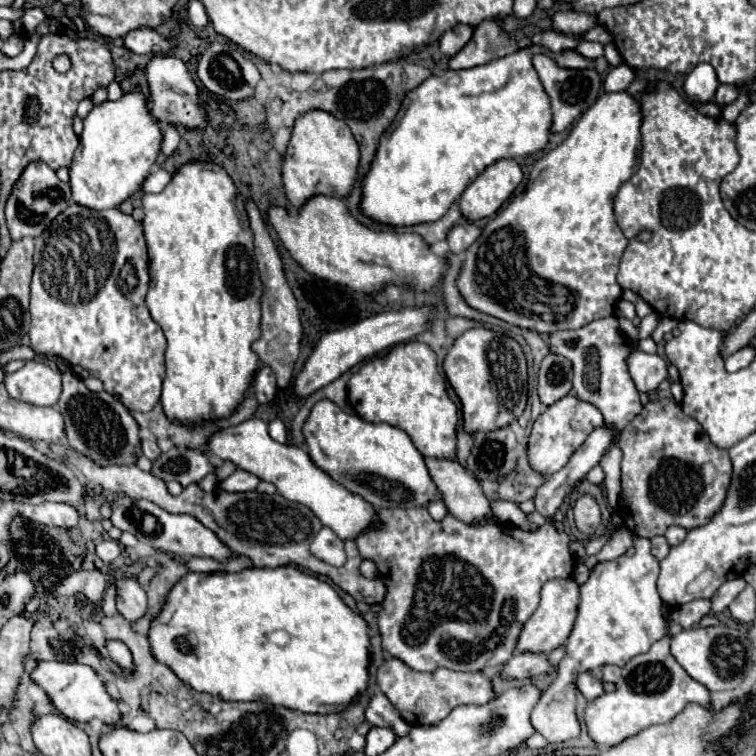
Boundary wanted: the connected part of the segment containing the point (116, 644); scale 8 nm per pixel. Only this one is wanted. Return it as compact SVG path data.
M108 641L106 649L120 667L130 667L130 649L120 641Z

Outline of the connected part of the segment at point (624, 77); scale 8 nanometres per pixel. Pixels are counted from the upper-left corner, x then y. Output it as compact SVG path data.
M624 61L616 67L612 67L612 71L608 73L606 77L606 83L604 83L604 91L612 93L612 91L626 91L628 85L634 81L636 73L632 67L628 67Z

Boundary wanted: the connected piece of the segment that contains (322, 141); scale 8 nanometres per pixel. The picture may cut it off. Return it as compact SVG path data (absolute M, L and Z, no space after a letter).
M324 111L306 113L294 125L282 163L282 177L288 201L292 203L292 207L300 209L314 195L334 195L340 199L348 197L358 179L358 163L358 143L352 137L348 125L344 125L344 121Z

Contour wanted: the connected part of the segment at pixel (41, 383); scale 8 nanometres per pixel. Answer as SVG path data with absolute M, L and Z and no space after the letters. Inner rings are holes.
M28 361L22 369L4 375L6 391L12 399L30 405L56 405L62 393L60 371L42 361Z

